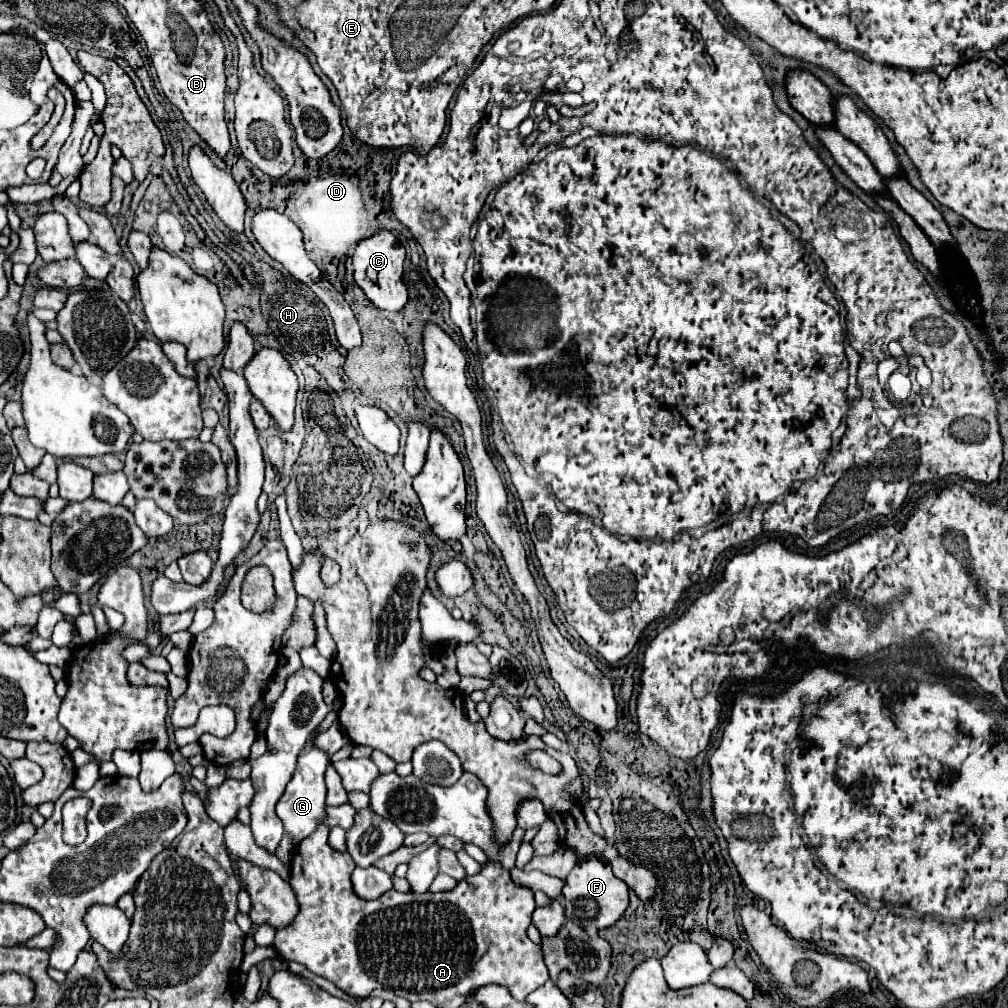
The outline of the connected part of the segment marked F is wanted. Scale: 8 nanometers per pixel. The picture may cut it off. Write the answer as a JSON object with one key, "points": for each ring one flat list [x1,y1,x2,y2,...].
{"points":[[585,856,577,860,575,868,565,878,565,886,561,894,565,898,565,918,591,930,613,926,629,906,627,884,613,874,611,864,607,860,595,856]]}

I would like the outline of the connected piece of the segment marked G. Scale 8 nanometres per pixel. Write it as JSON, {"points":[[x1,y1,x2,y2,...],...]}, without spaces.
{"points":[[317,746,303,752,297,760,297,768,293,772,293,778,289,780,285,794,281,796,281,800,277,804,277,816,281,818,281,822,285,826,285,832,293,836,295,844,299,844,311,832,315,832,315,828,319,826,319,822,325,814,327,788,325,788,325,778,323,776,325,776,327,764,329,764,329,756]]}

